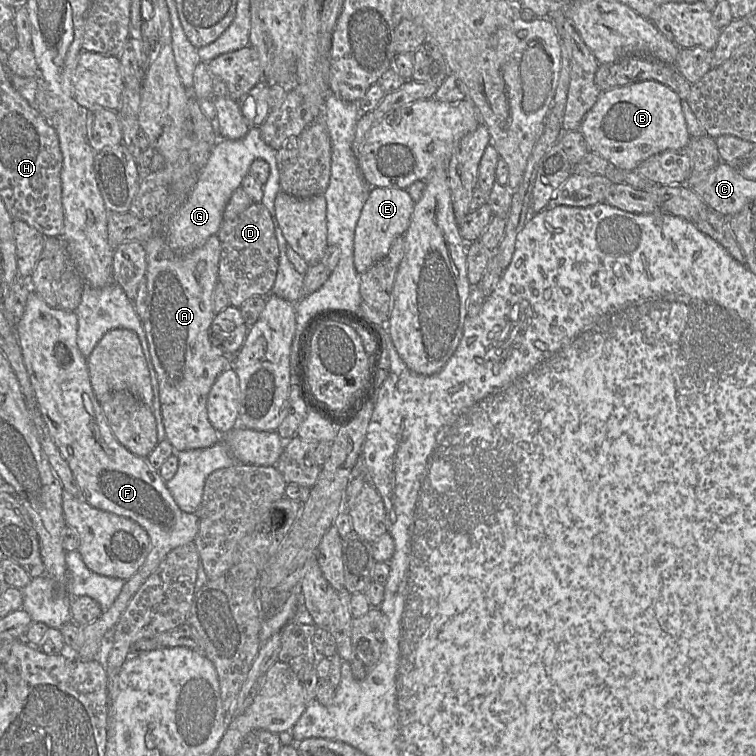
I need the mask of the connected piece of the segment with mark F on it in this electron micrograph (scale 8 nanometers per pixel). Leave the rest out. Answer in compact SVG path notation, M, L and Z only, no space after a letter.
M31 291L23 317L15 329L24 364L35 392L36 408L46 423L52 440L68 463L85 501L97 509L135 521L146 531L150 539L150 550L143 565L125 582L111 607L82 628L84 642L76 651L75 659L87 662L95 660L104 634L113 628L115 634L116 624L125 611L127 603L165 556L171 550L194 541L199 529L199 518L196 513L181 511L159 472L152 468L146 459L132 454L114 437L101 405L94 395L87 358L82 355L77 346L78 318L76 313L51 308L38 294Z

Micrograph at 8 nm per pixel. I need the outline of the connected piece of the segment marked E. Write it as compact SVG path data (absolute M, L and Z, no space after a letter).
M371 187L355 228L353 257L358 274L361 275L384 258L395 239L405 234L414 206L415 202L406 189Z

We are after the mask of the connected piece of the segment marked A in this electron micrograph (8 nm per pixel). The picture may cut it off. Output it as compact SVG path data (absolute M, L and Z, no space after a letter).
M160 231L145 242L145 248L148 317L143 320L143 328L157 375L160 412L166 439L175 452L208 448L221 439L221 435L208 419L206 407L208 394L217 377L226 368L232 368L234 357L226 356L221 350L214 347L209 338L209 329L215 317L213 293L218 283L220 240L217 235L212 235L201 247L186 255L178 255L170 249Z

